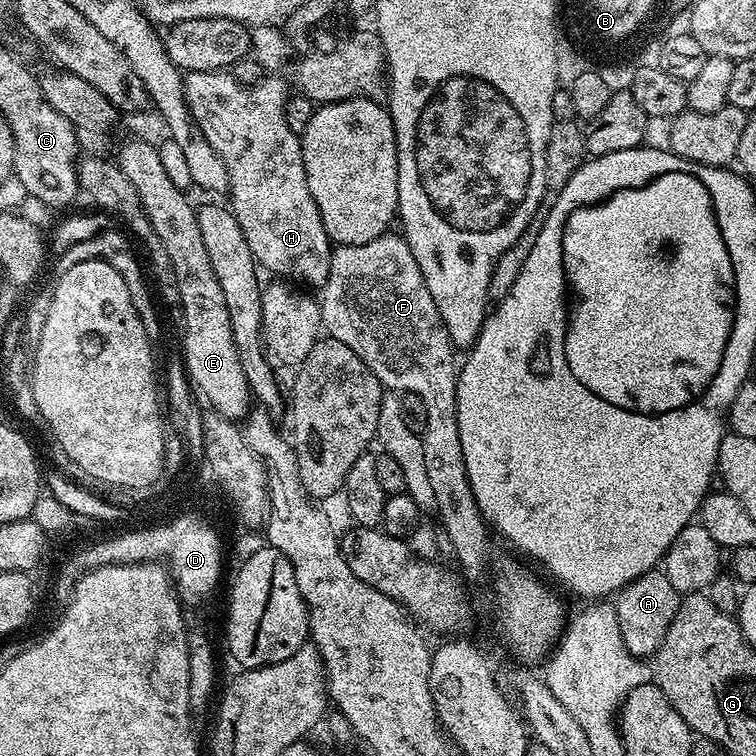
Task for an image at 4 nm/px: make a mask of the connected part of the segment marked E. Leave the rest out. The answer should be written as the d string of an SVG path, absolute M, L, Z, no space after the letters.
M128 140L120 148L120 157L118 157L118 163L122 174L126 174L126 178L130 178L130 182L134 186L134 190L138 194L140 199L140 207L142 209L143 219L148 219L148 224L152 227L152 232L157 236L159 247L166 250L166 254L170 258L170 266L174 266L174 274L176 275L176 285L178 286L178 294L180 295L180 303L178 305L179 311L184 311L184 340L182 339L182 357L183 364L187 371L187 377L189 381L205 396L206 399L212 403L211 407L219 414L219 416L225 416L228 420L239 421L241 418L247 417L250 411L250 393L248 390L248 383L246 382L246 374L242 370L242 362L238 358L238 350L234 346L234 338L232 337L232 331L230 330L230 314L226 310L226 301L222 294L222 286L218 286L218 277L214 275L214 270L210 266L210 258L206 255L206 245L202 242L202 234L198 231L198 218L196 217L196 208L194 204L191 204L187 200L185 189L174 186L174 182L170 182L170 178L166 178L166 170L162 166L162 158L160 157L160 149L154 143L147 144L144 140Z

